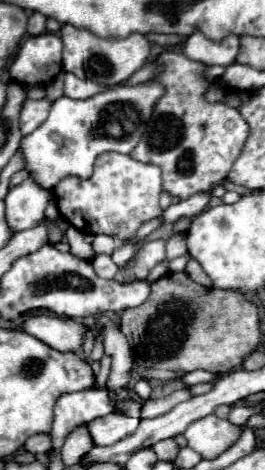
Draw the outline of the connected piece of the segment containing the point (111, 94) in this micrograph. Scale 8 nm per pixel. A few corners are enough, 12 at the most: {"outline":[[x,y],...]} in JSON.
{"outline":[[118,84],[62,96],[22,138],[44,188],[130,154],[166,88]]}

